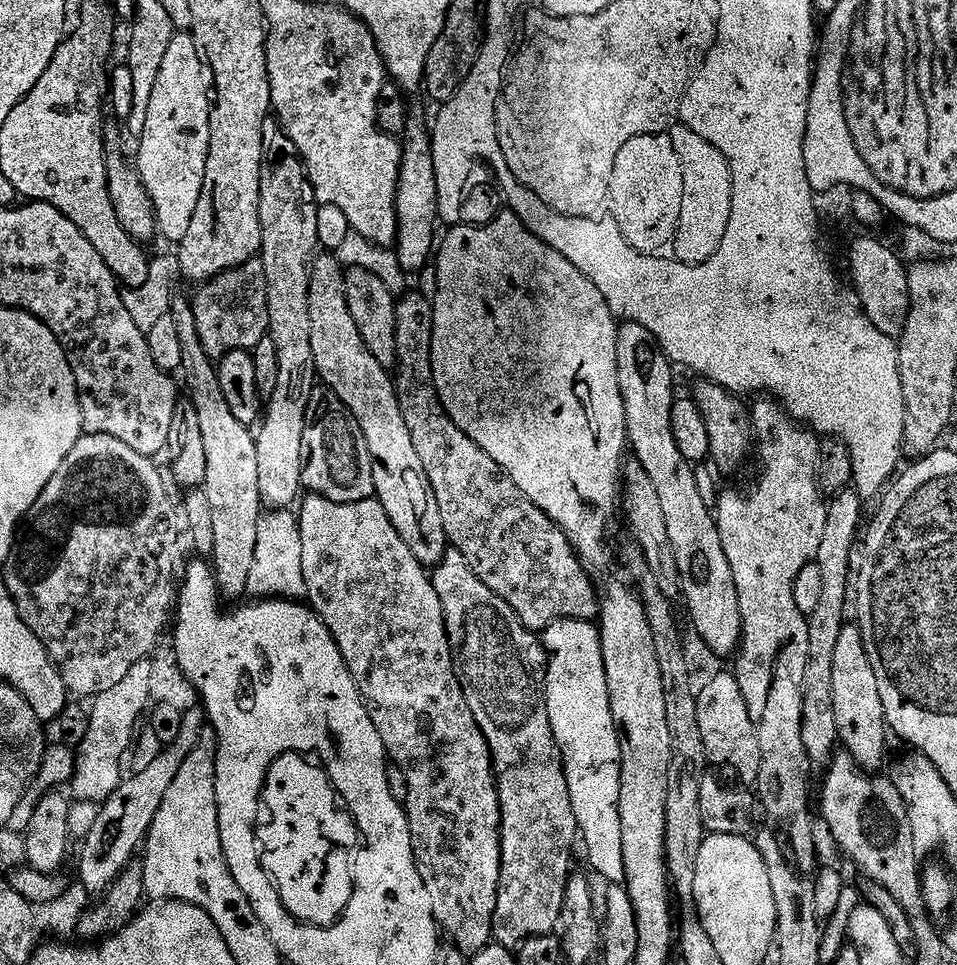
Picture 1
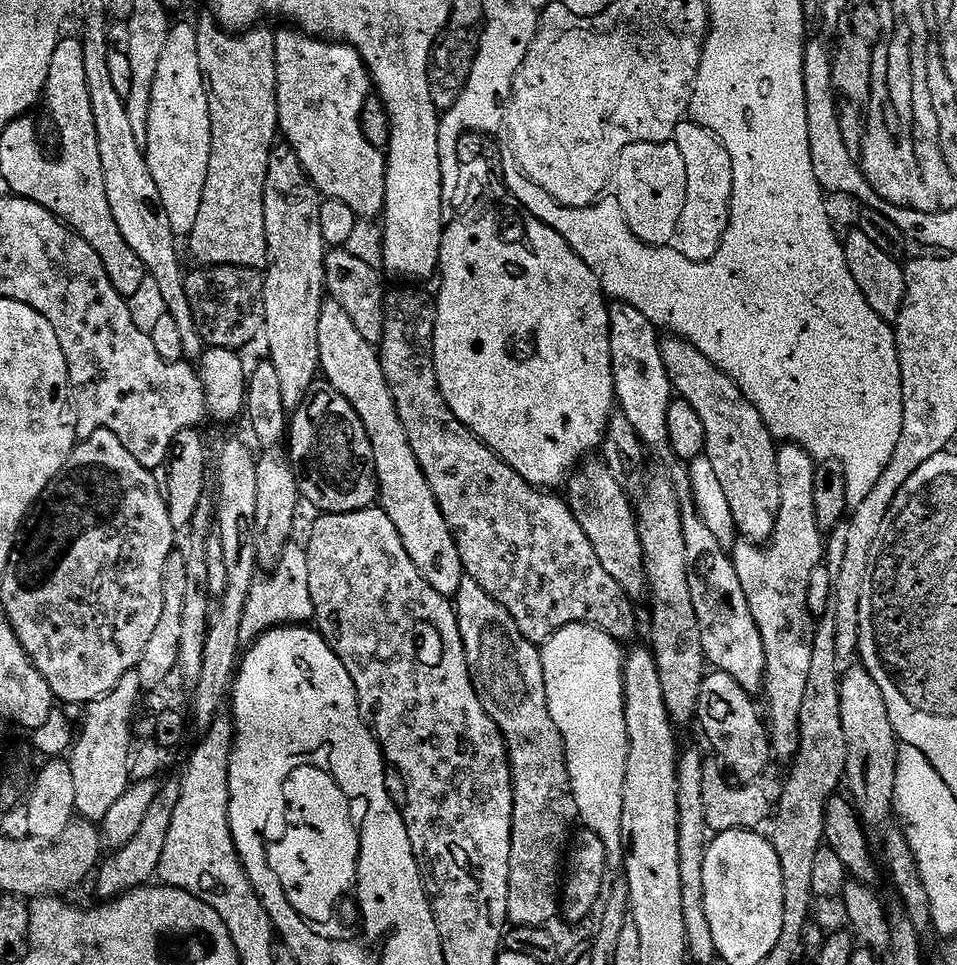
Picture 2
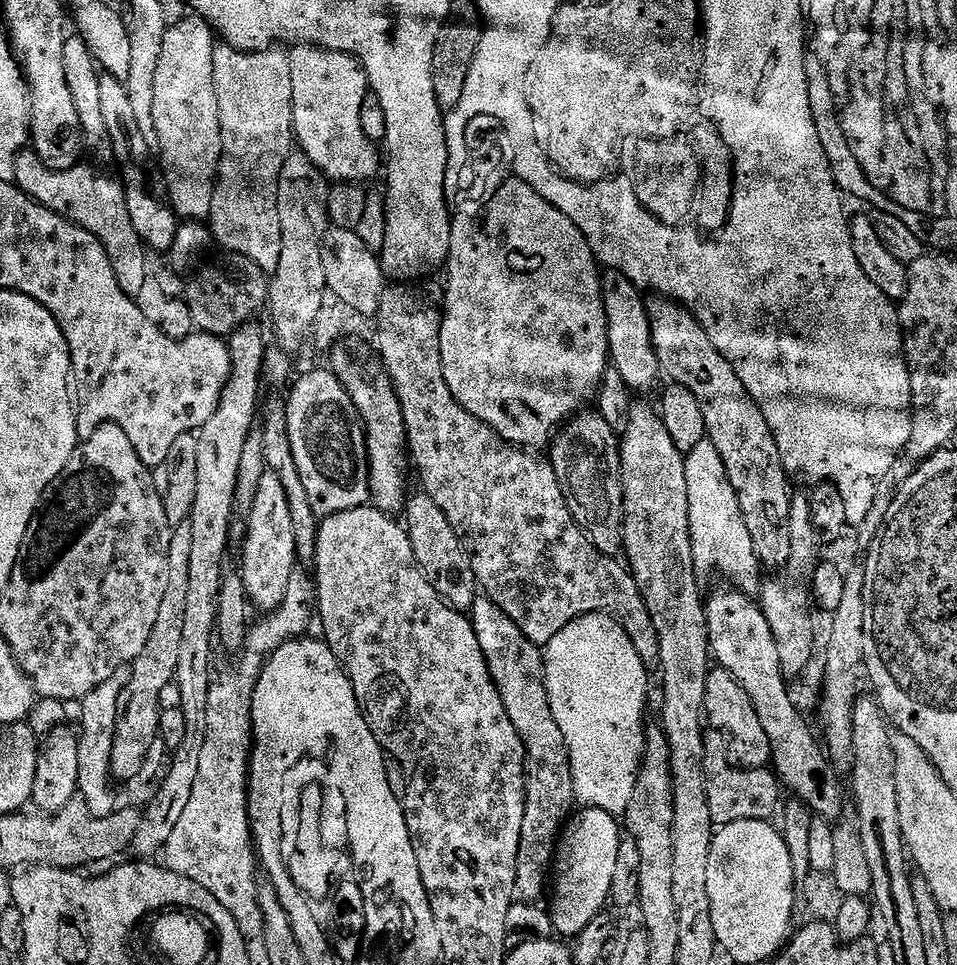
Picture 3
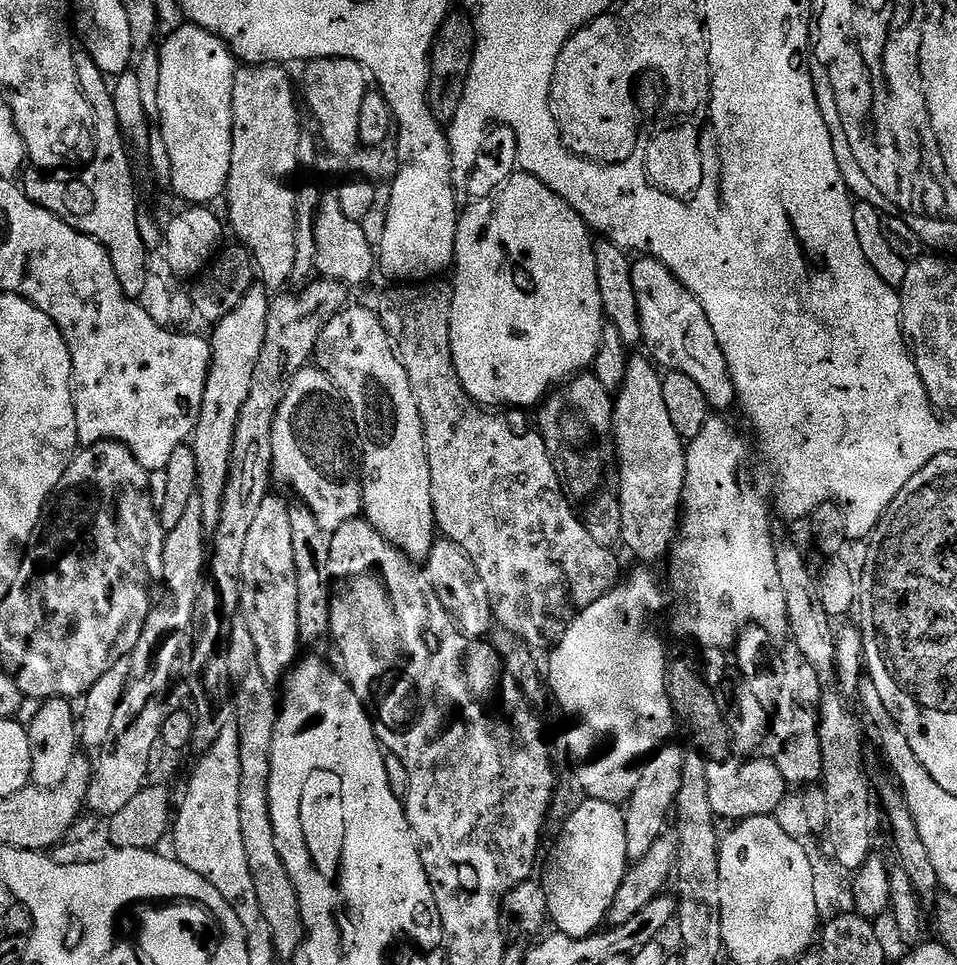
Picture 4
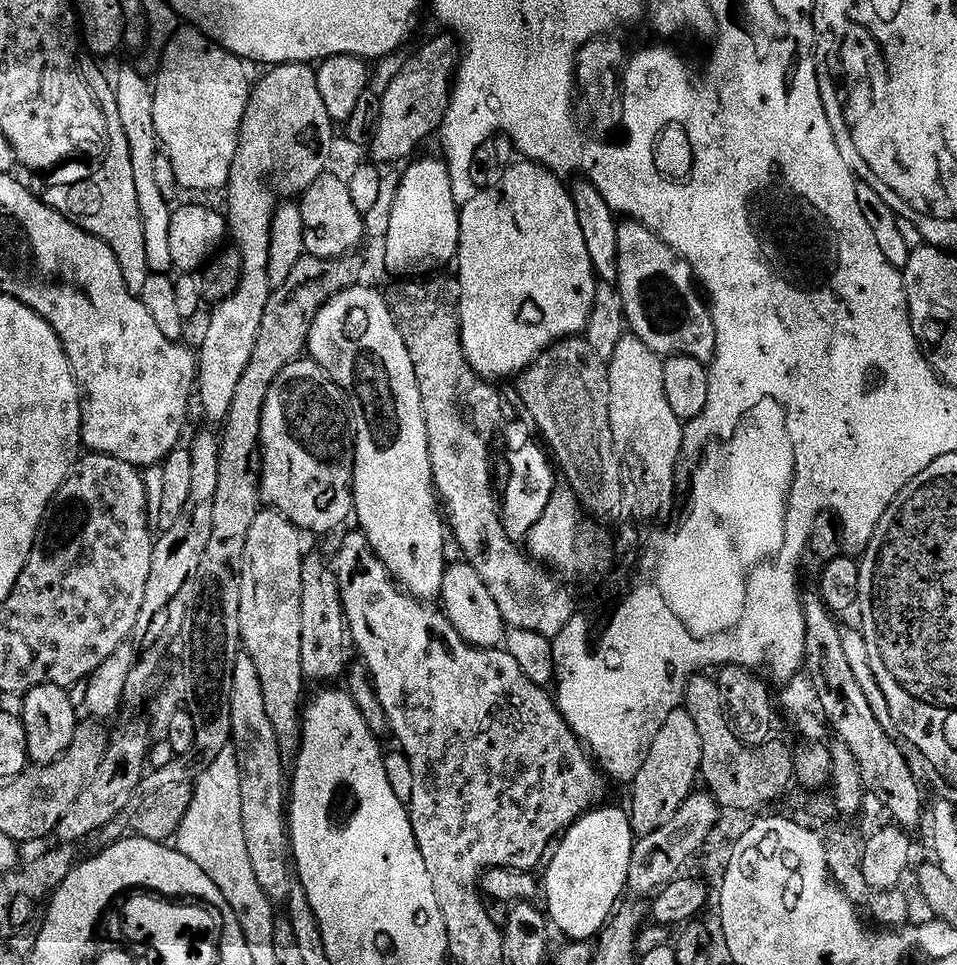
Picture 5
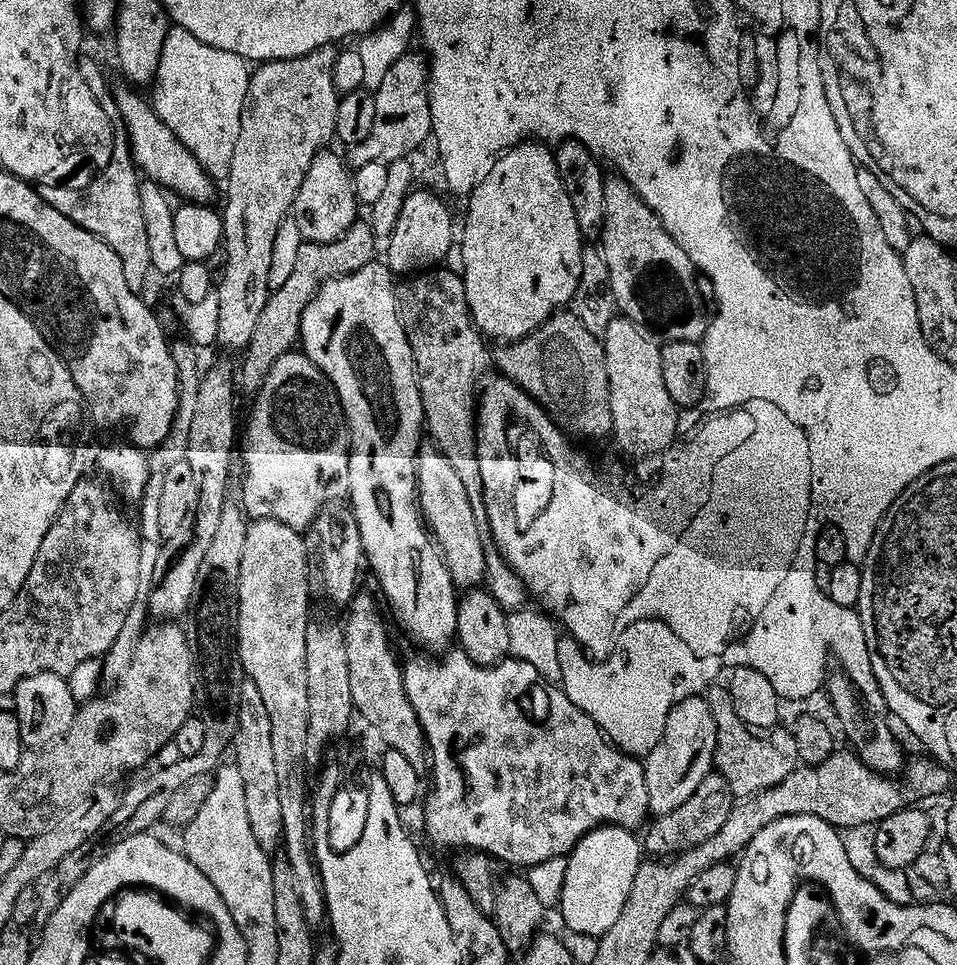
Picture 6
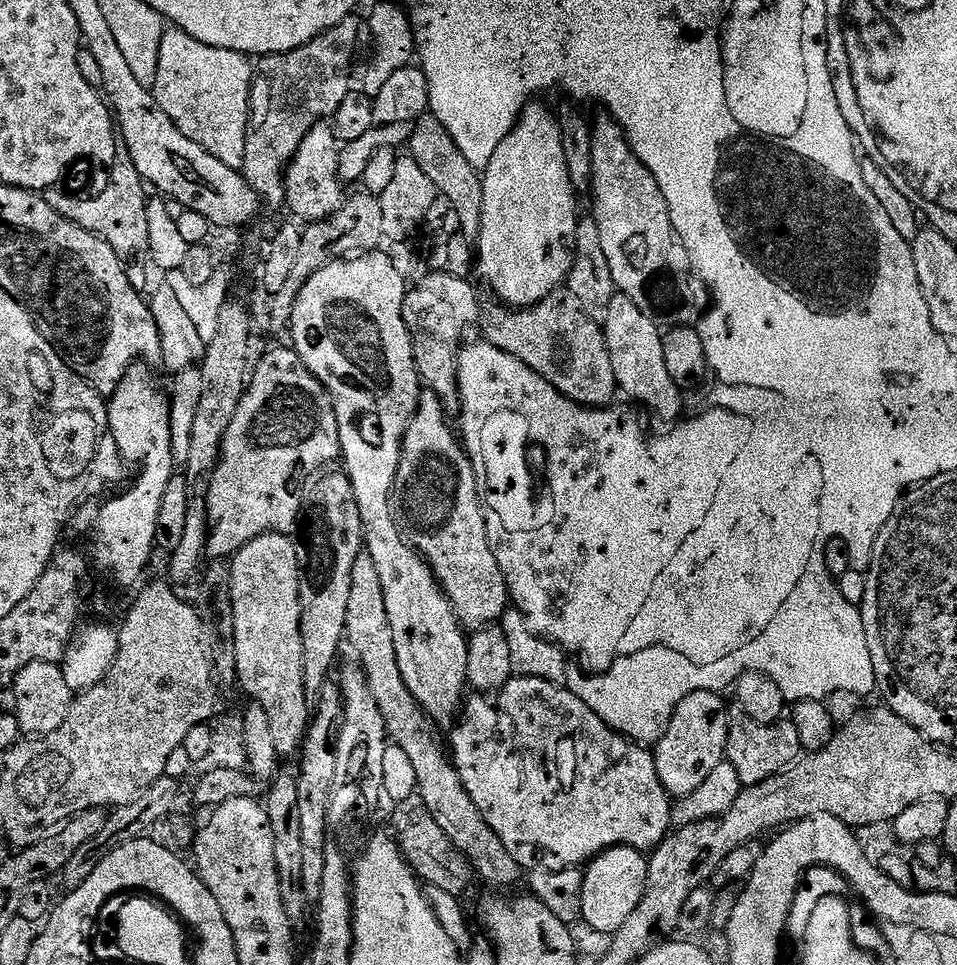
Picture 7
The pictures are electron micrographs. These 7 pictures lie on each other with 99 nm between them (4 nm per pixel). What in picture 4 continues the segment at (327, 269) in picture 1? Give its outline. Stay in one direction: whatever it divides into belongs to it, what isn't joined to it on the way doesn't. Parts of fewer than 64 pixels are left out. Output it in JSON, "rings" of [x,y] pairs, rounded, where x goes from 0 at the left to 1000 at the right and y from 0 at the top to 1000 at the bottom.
{"rings":[[[460,558],[451,565],[445,581],[445,596],[449,607],[454,607],[454,616],[458,616],[458,624],[466,628],[470,640],[483,655],[494,661],[506,661],[515,654],[512,616],[508,616],[508,607],[504,604],[504,599],[499,599],[495,582],[491,582],[488,574],[473,560]]]}

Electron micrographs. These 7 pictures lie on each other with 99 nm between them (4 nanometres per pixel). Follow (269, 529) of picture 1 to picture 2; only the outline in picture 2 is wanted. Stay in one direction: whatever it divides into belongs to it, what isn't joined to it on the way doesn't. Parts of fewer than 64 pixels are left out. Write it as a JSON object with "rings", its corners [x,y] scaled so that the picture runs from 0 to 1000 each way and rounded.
{"rings":[[[303,562],[297,567],[297,573],[288,581],[280,598],[269,600],[268,606],[261,611],[261,620],[257,620],[257,632],[253,636],[253,649],[249,653],[252,668],[261,669],[275,655],[294,649],[318,649],[329,639],[328,620],[324,620],[324,582],[322,569]]]}

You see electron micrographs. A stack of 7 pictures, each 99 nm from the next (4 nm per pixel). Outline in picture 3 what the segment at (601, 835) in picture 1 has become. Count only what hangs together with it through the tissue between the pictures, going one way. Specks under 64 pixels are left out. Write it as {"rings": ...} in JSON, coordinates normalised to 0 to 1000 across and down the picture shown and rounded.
{"rings":[[[629,634],[612,636],[596,649],[591,649],[587,656],[589,663],[589,696],[581,696],[581,670],[580,666],[569,667],[566,672],[568,682],[568,706],[571,715],[575,723],[575,736],[579,740],[579,748],[585,750],[587,765],[591,765],[591,777],[596,781],[596,802],[600,806],[600,823],[602,824],[601,832],[606,835],[633,839],[633,844],[644,846],[645,844],[655,842],[658,835],[658,827],[662,825],[662,815],[667,810],[669,801],[669,792],[673,788],[673,765],[675,762],[675,749],[673,750],[673,733],[677,730],[677,701],[678,693],[674,692],[671,682],[667,682],[667,674],[662,674],[662,665],[654,657],[654,653],[649,649],[641,638],[633,638]]]}

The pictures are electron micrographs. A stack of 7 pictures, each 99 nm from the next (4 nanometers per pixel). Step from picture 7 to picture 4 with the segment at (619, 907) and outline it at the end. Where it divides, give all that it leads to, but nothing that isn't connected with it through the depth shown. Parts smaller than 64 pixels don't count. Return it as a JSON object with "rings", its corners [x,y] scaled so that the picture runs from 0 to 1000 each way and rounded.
{"rings":[[[613,827],[607,830],[607,833],[595,844],[594,851],[590,852],[589,859],[581,870],[581,880],[573,891],[573,901],[566,909],[576,956],[578,959],[581,956],[580,965],[584,969],[596,972],[617,970],[632,956],[642,928],[647,918],[651,916],[651,910],[658,898],[654,883],[653,842],[637,831]]]}

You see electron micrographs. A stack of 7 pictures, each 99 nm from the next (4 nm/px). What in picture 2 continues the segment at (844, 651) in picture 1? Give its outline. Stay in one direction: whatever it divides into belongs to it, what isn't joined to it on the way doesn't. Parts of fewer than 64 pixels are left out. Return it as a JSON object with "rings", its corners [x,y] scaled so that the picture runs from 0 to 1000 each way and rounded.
{"rings":[[[892,688],[879,699],[878,744],[886,773],[883,813],[901,854],[911,860],[931,849],[938,764],[930,748],[922,715],[902,689]]]}

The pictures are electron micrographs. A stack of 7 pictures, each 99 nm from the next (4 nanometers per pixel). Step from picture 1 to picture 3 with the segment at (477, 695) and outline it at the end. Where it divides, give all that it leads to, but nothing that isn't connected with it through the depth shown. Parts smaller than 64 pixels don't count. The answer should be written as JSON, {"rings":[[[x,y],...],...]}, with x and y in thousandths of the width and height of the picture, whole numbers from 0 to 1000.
{"rings":[[[497,621],[491,631],[491,641],[510,691],[510,702],[516,707],[537,756],[541,756],[541,765],[545,765],[548,842],[537,922],[540,934],[560,935],[574,919],[581,876],[600,841],[602,824],[600,806],[596,802],[596,781],[591,777],[591,765],[587,765],[585,750],[579,748],[579,740],[575,736],[565,673],[553,665],[545,653],[541,653],[541,649],[537,649],[537,645],[533,645],[533,640],[529,640],[527,633],[514,622]]]}

